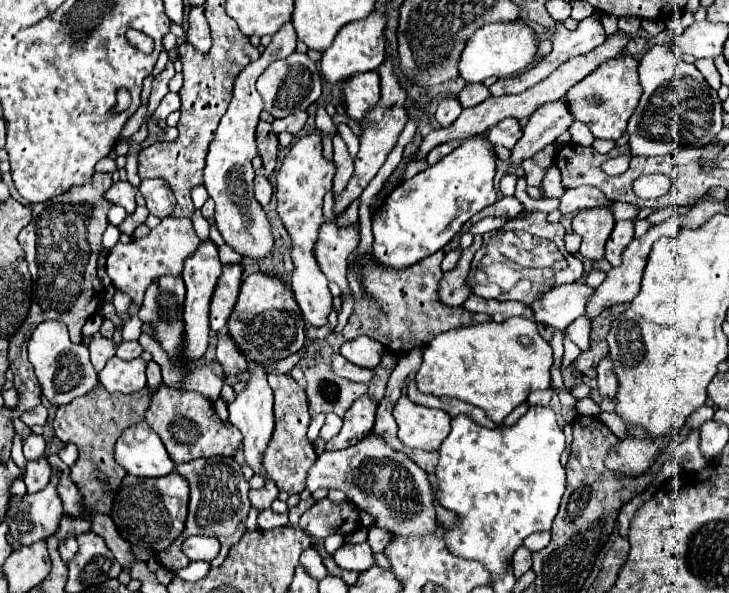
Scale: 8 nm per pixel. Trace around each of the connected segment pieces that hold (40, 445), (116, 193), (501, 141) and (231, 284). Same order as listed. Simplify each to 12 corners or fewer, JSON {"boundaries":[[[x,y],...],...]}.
{"boundaries":[[[36,434],[24,440],[26,460],[44,458],[42,436]],[[116,182],[108,190],[112,204],[124,206],[132,214],[138,188],[130,182]],[[506,118],[488,130],[488,142],[508,150],[520,140],[516,118]],[[226,264],[210,300],[210,328],[222,330],[240,292],[240,264]]]}

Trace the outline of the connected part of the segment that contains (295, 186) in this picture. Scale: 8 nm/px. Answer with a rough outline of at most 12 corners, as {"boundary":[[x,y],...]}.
{"boundary":[[306,134],[276,176],[292,294],[308,324],[332,308],[314,246],[336,164]]}

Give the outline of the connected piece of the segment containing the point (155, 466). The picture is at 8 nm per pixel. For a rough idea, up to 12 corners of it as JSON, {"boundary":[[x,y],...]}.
{"boundary":[[146,422],[122,432],[116,462],[132,476],[174,470]]}

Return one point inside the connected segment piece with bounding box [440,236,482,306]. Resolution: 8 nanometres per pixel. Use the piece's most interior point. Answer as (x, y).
(454, 291)

